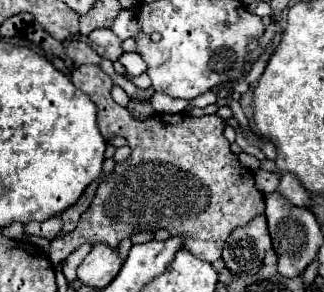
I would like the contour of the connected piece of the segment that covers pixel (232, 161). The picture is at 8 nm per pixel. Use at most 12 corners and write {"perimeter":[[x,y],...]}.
{"perimeter":[[100,65],[74,67],[103,137],[148,177],[102,181],[62,263],[166,229],[204,261],[264,213],[216,115],[136,119]]}

